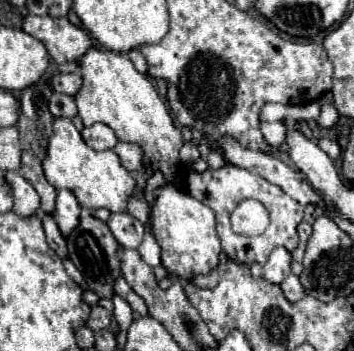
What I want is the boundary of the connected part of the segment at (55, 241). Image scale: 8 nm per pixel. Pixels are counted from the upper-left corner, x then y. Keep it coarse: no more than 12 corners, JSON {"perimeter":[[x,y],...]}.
{"perimeter":[[44,214],[44,232],[50,248],[66,258],[66,240],[54,216]]}

